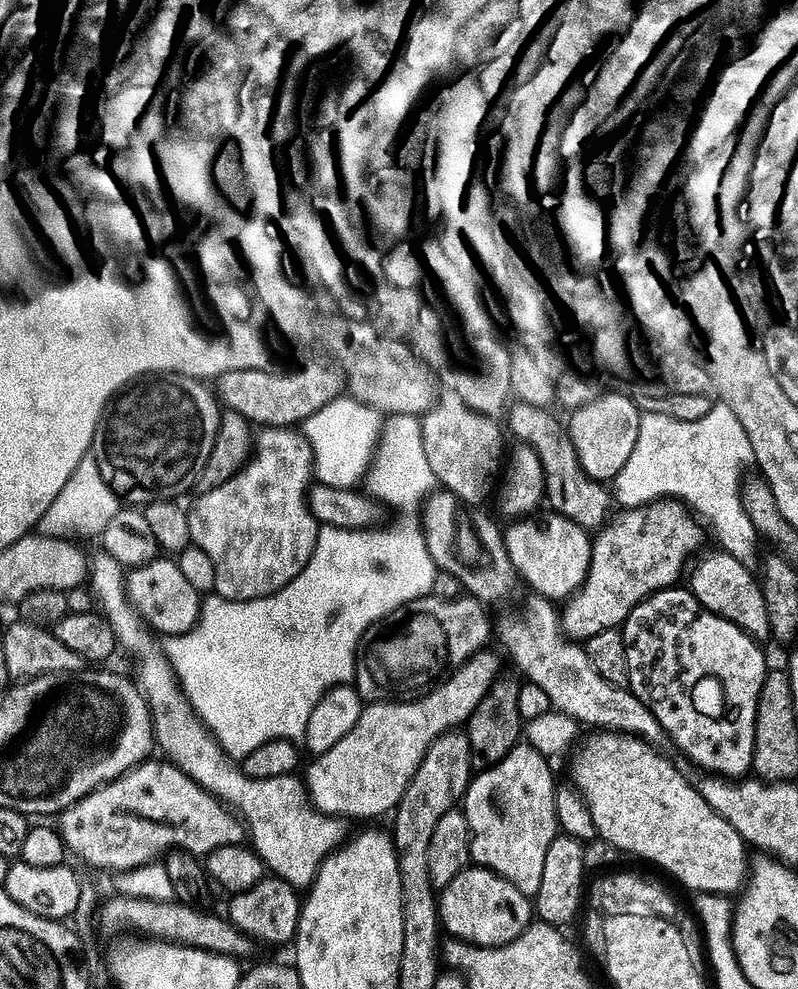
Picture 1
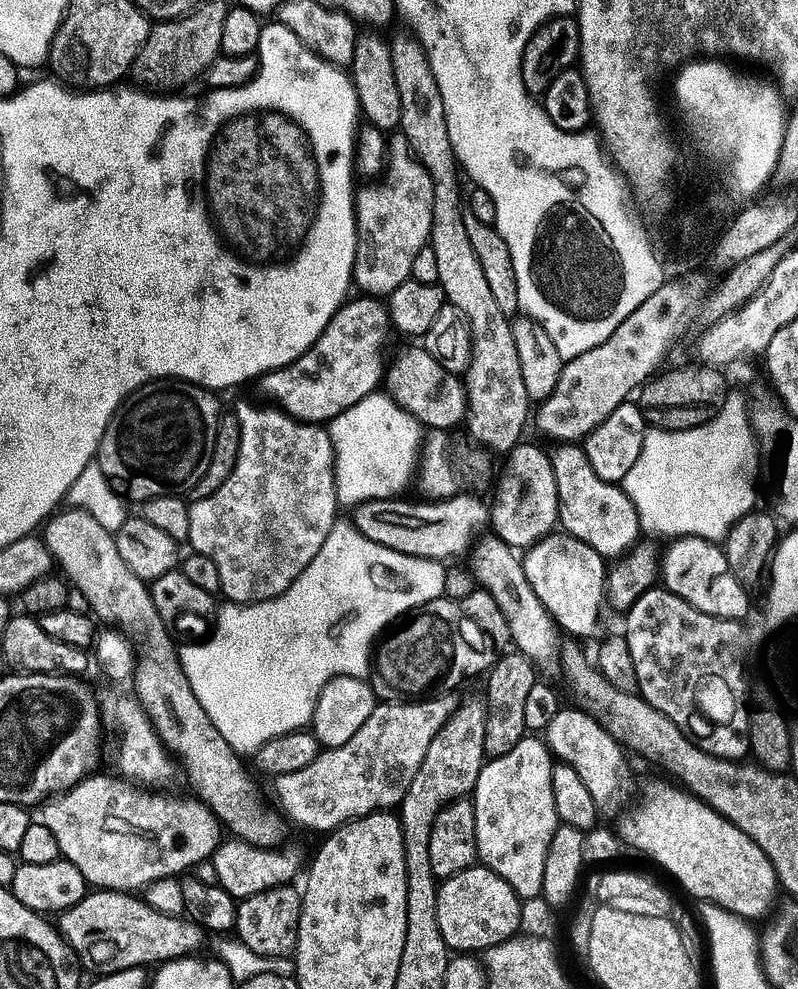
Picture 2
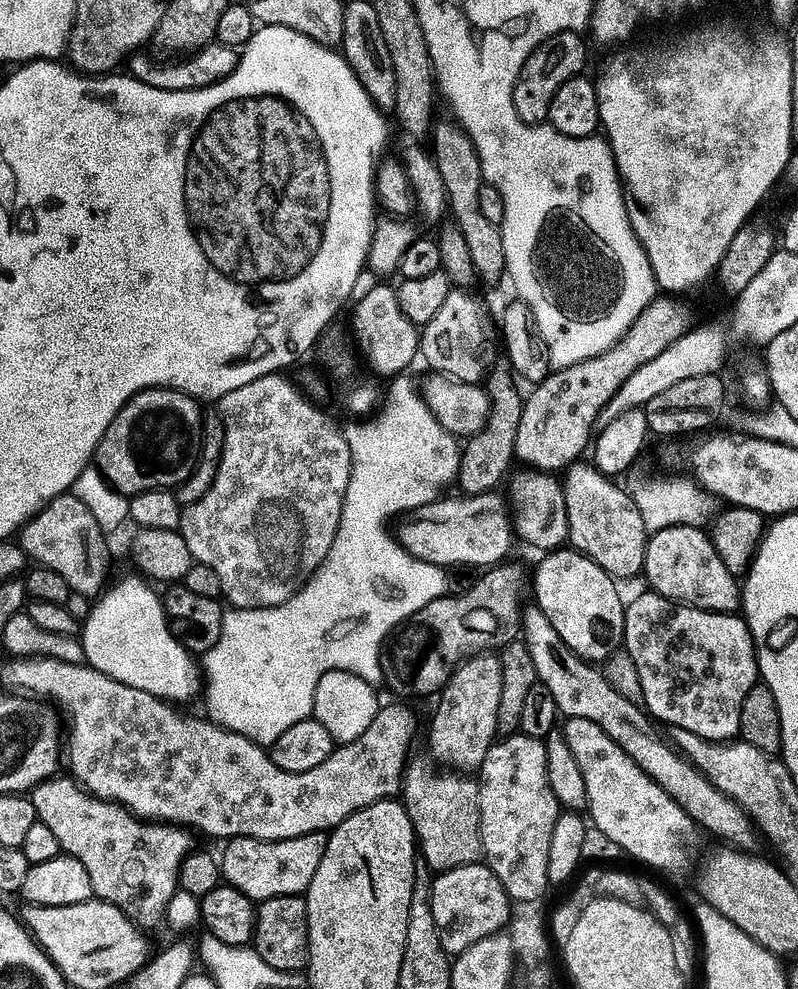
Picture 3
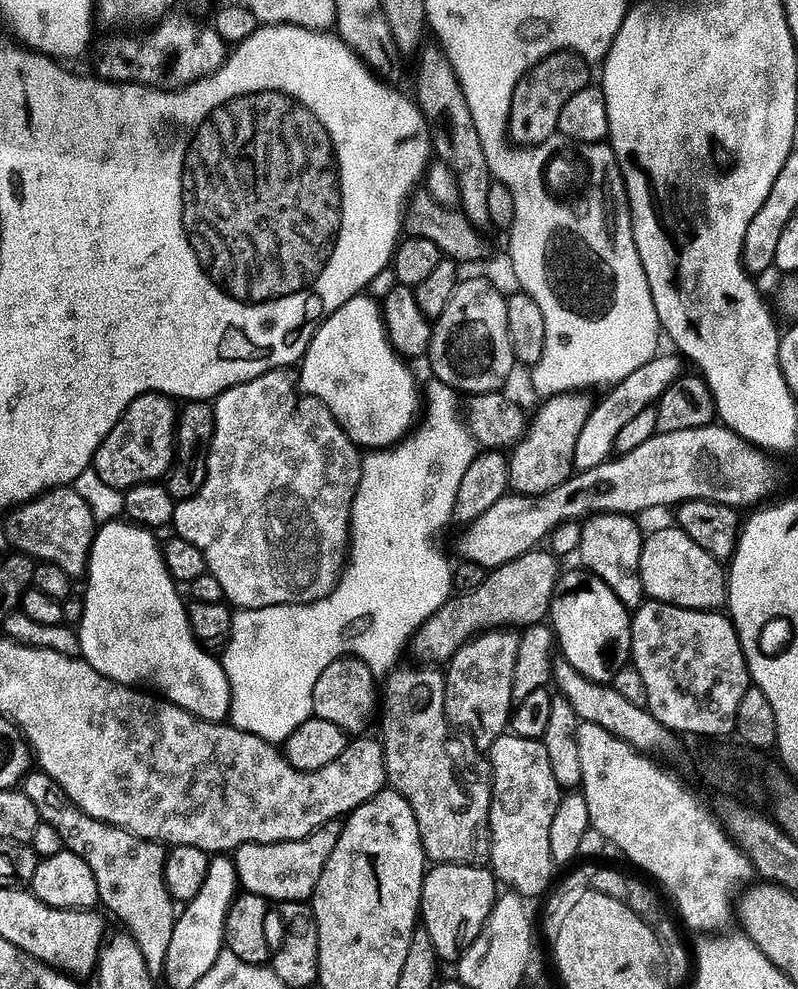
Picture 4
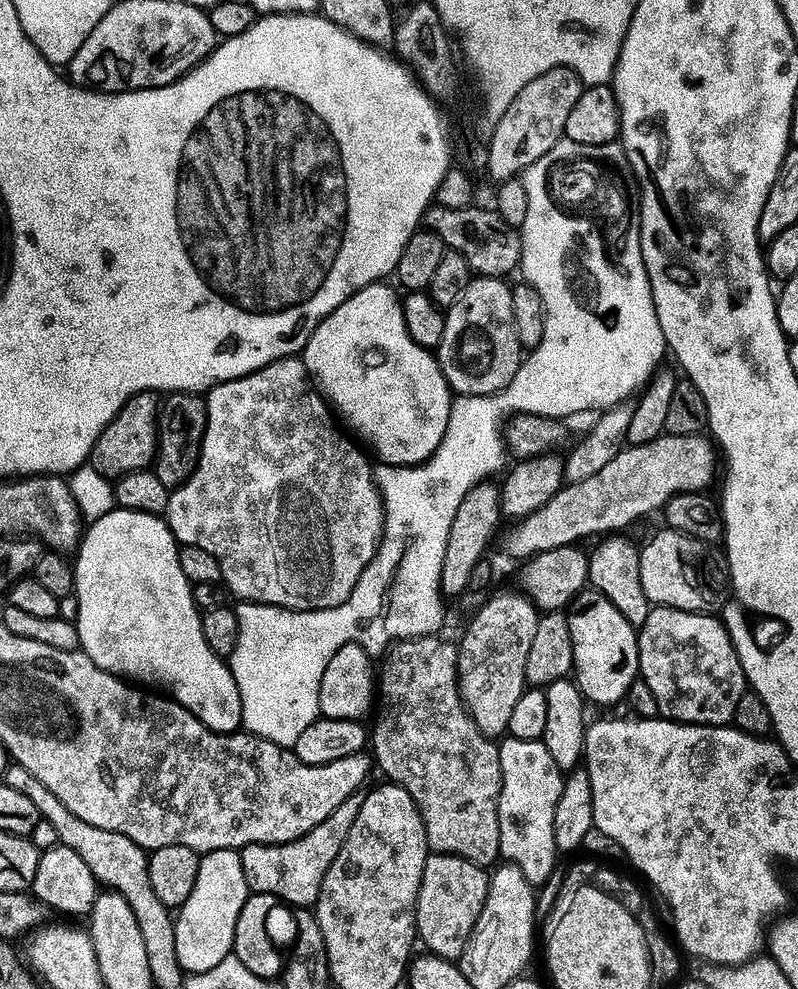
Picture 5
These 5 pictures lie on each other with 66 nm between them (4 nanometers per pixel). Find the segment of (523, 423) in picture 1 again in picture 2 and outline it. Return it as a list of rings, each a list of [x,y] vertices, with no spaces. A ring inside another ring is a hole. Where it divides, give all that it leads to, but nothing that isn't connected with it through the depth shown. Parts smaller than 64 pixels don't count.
[[[563,443],[551,453],[559,496],[559,525],[578,542],[586,542],[605,558],[619,558],[628,555],[636,547],[642,533],[639,514],[624,489],[619,485],[606,483],[598,478],[583,447]]]

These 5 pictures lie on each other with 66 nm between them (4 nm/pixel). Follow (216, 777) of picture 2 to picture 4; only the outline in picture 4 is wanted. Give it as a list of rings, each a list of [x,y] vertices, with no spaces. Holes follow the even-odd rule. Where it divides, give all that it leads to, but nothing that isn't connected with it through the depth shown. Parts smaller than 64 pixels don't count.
[[[75,487],[51,488],[29,504],[21,504],[19,508],[12,509],[3,520],[4,536],[16,547],[13,549],[17,553],[31,556],[42,564],[58,566],[73,578],[83,577],[87,573],[98,521]]]

